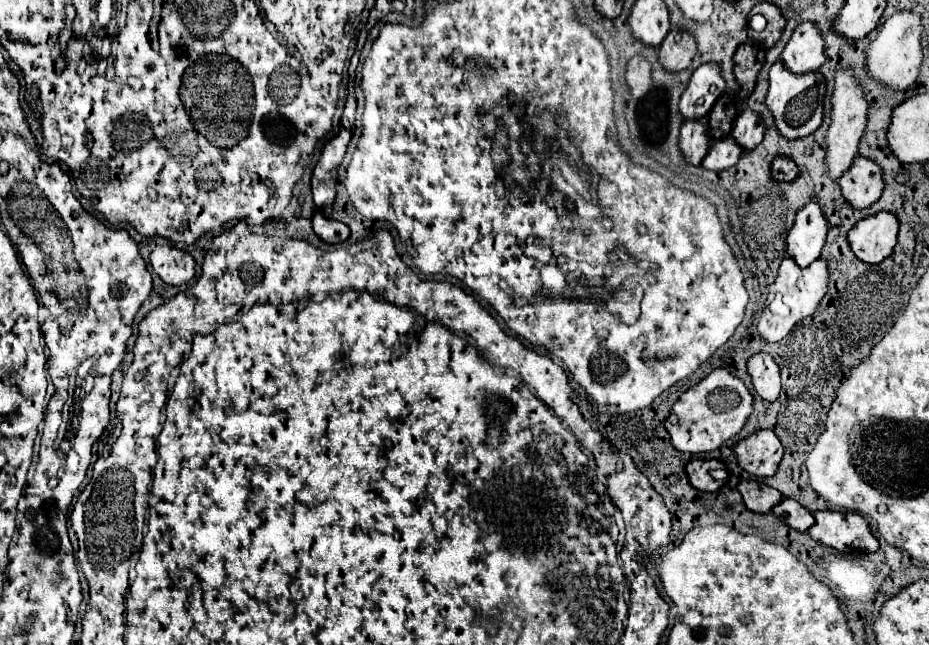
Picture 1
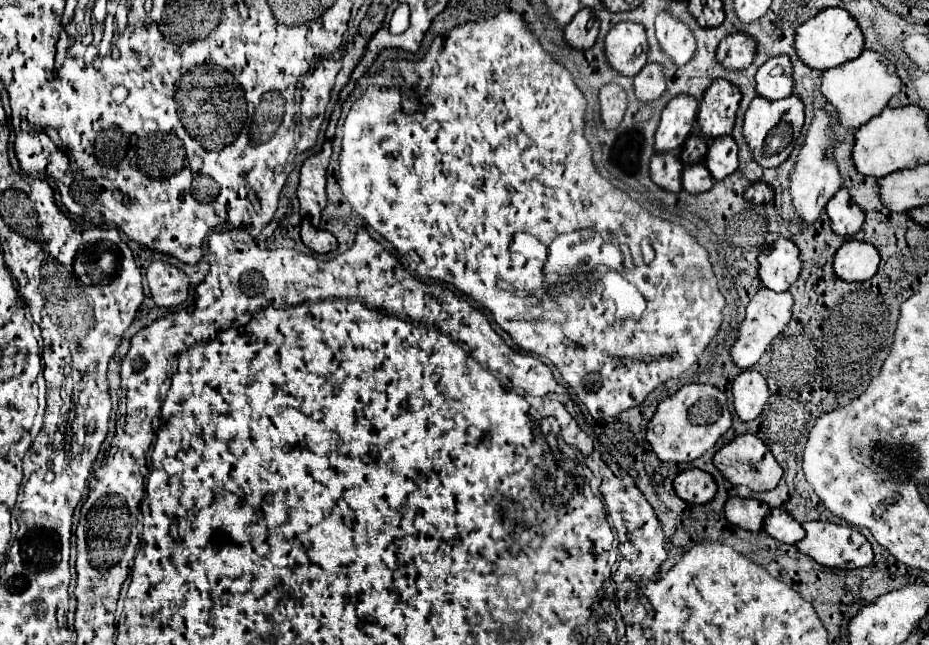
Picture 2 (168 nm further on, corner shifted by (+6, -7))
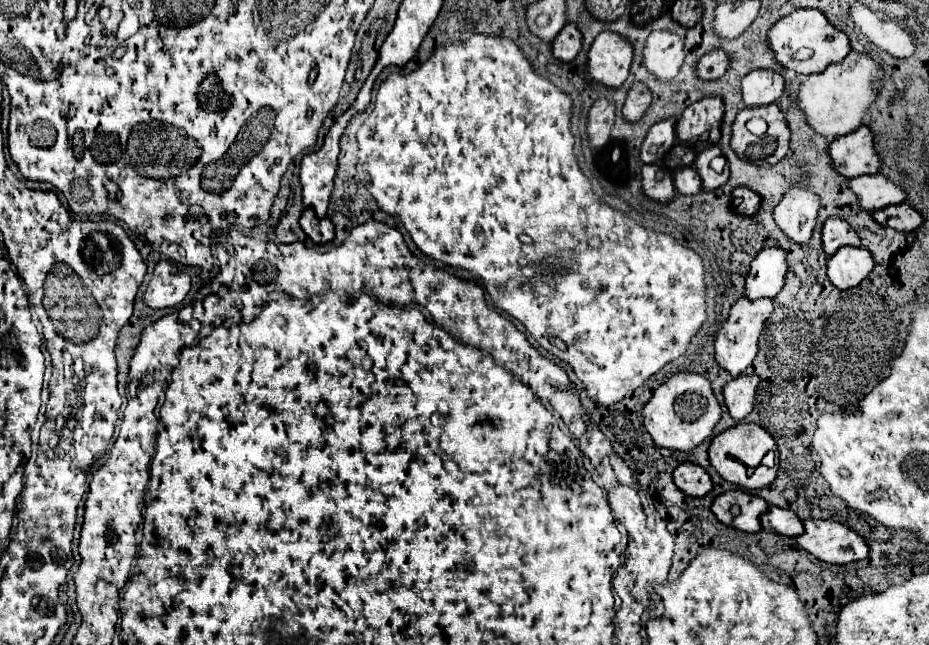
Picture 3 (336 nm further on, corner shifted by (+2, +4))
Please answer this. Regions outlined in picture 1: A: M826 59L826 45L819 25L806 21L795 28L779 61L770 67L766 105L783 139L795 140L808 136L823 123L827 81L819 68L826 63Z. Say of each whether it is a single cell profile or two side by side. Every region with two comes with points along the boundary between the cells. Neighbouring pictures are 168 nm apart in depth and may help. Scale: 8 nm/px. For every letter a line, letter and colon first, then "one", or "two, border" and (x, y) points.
A: two, border (779, 61), (796, 73), (818, 71)

